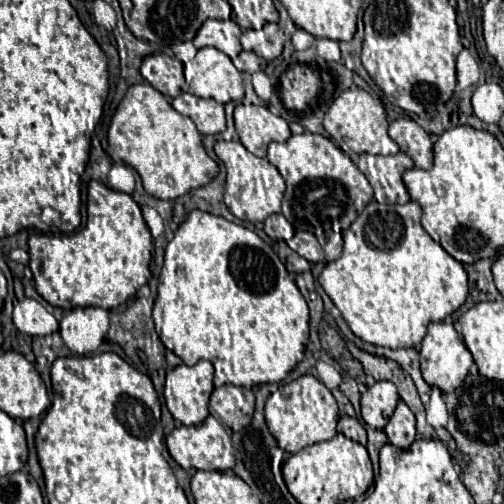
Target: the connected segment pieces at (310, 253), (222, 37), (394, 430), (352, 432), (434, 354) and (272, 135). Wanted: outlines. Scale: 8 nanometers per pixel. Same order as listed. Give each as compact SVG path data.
M299 230L287 244L291 250L295 250L299 256L303 256L309 262L323 262L323 248L319 246L317 238L311 232Z
M205 20L203 26L199 28L193 44L195 44L195 48L213 46L213 48L225 52L231 60L235 60L237 54L241 52L239 36L241 36L241 30L233 20Z
M403 400L397 404L393 416L389 418L385 426L385 434L389 438L389 444L397 448L409 448L413 440L417 438L415 434L415 414L403 404Z
M341 416L339 418L339 424L337 424L337 432L345 434L347 438L359 442L364 446L367 444L367 432L362 424L359 424L357 418L351 418L351 416Z
M439 322L429 326L429 332L421 342L421 374L429 386L437 386L441 392L455 392L467 378L471 364L471 352L465 348L461 336L451 322Z
M237 104L235 128L241 144L259 158L267 156L269 142L285 142L291 136L287 120L271 114L263 104Z

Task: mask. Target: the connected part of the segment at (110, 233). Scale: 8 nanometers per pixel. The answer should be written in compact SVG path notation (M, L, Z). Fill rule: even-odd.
M91 182L87 200L87 226L70 234L50 235L34 233L29 236L29 266L33 270L33 280L37 292L57 308L75 306L99 306L105 310L115 310L133 298L141 286L152 276L150 262L154 252L154 240L141 216L139 204L123 192L115 192L101 182Z

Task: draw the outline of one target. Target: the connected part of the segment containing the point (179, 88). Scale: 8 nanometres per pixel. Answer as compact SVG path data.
M153 54L145 58L141 64L141 76L169 98L175 98L189 88L183 78L183 64L167 54Z

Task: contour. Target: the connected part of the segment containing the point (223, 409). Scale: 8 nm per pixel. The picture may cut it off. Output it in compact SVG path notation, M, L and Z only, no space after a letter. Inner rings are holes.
M221 386L211 394L211 408L229 426L233 432L243 430L253 416L255 410L255 394L243 386Z

